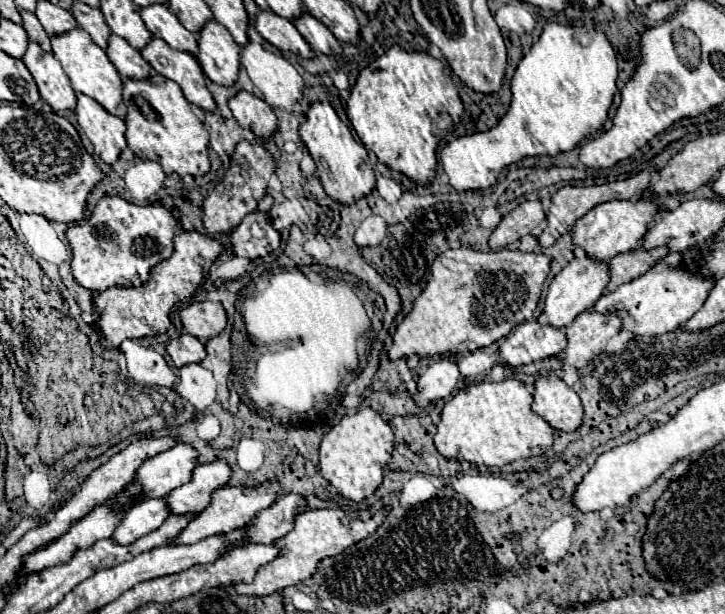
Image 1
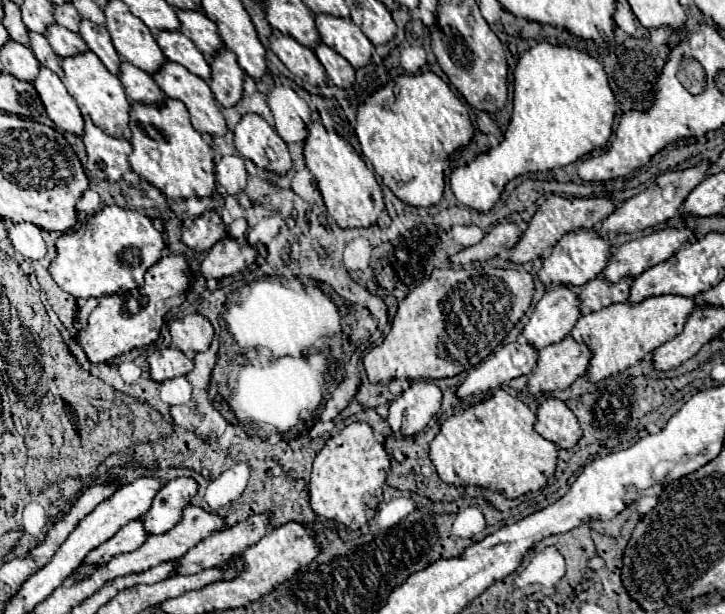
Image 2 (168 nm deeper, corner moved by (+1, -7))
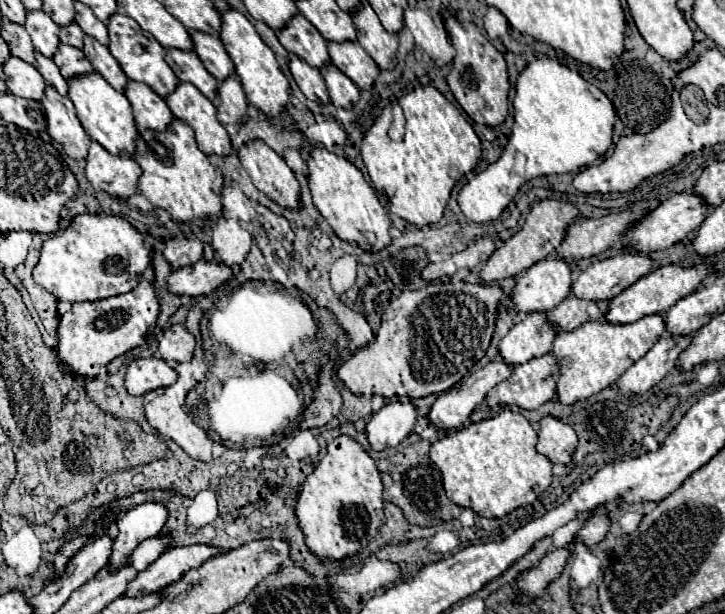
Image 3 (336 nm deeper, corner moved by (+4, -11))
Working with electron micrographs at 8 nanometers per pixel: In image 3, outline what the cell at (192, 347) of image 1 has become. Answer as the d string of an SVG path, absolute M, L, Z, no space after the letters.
M151 356L151 358L139 358L129 364L125 384L127 390L133 396L143 396L151 390L165 388L175 384L177 372L173 366L169 366L163 358Z

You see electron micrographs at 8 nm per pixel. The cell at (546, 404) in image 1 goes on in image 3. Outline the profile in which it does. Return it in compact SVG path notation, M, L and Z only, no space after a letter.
M545 416L539 422L539 442L537 450L545 454L551 462L569 464L577 446L575 430L559 418Z

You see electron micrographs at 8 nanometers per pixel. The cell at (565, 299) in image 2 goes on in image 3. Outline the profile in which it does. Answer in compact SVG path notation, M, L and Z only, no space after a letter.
M529 312L509 330L499 344L499 356L509 364L517 366L531 358L543 356L553 348L557 336L557 324L543 312Z

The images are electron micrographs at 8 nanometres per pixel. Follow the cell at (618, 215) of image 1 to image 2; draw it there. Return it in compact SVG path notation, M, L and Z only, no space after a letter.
M580 228L576 230L574 234L566 234L550 252L550 256L544 258L544 264L542 268L538 270L538 280L546 286L546 288L554 288L554 286L548 286L550 284L564 284L564 286L572 286L572 288L578 288L590 280L594 280L608 264L608 258L612 254L612 248L610 244L600 236L596 234L596 230L586 230L586 228Z

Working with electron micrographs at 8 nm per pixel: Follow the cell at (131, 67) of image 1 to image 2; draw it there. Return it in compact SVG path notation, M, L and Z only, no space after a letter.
M122 62L120 66L120 82L126 88L126 94L132 102L142 102L142 104L160 104L164 100L162 90L158 84L154 84L152 76L146 74L144 70L132 66L130 62Z

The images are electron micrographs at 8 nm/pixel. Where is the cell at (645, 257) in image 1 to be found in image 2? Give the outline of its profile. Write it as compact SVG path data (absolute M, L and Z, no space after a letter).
M602 278L590 280L578 290L580 312L582 314L600 312L610 304L626 302L630 294L630 284L632 284L632 278L622 278L618 284L606 284Z

